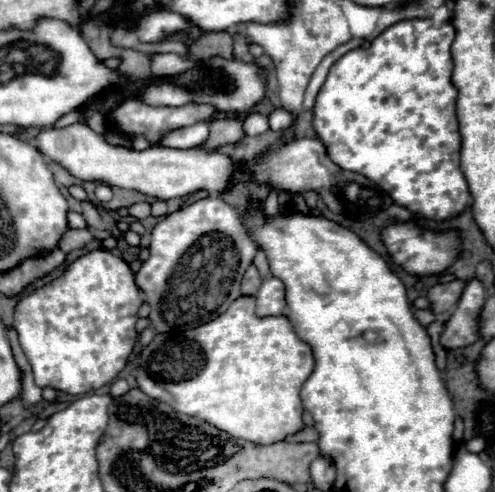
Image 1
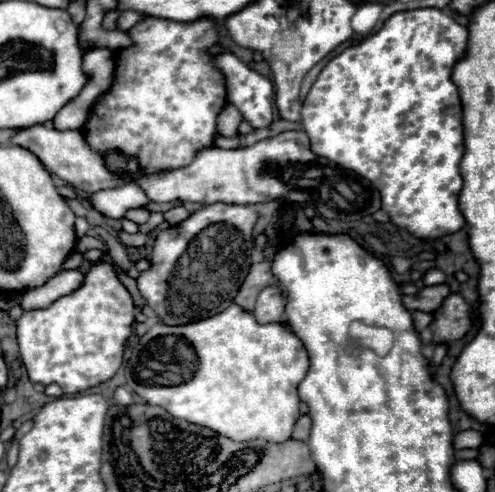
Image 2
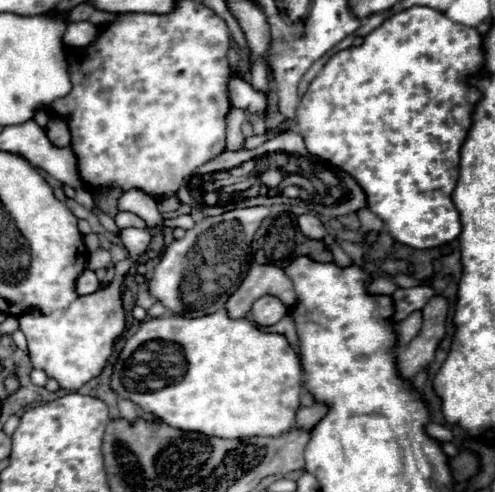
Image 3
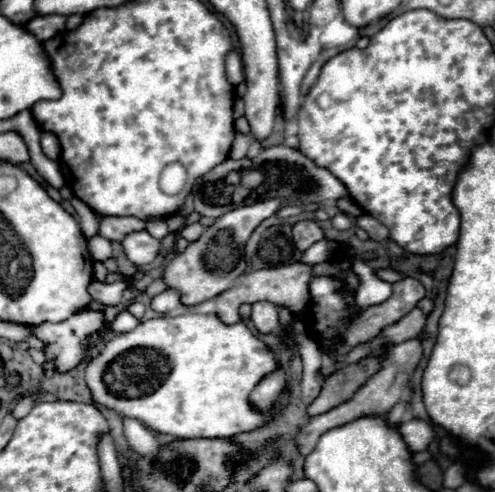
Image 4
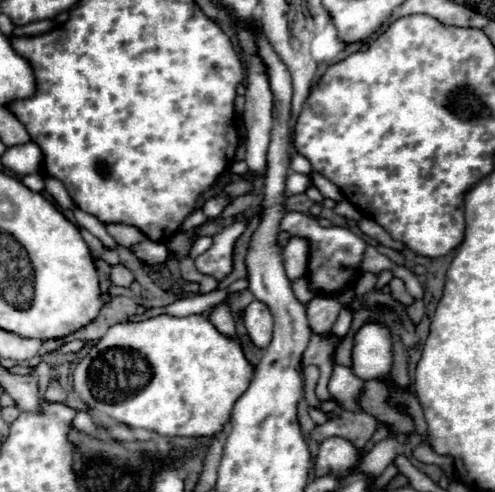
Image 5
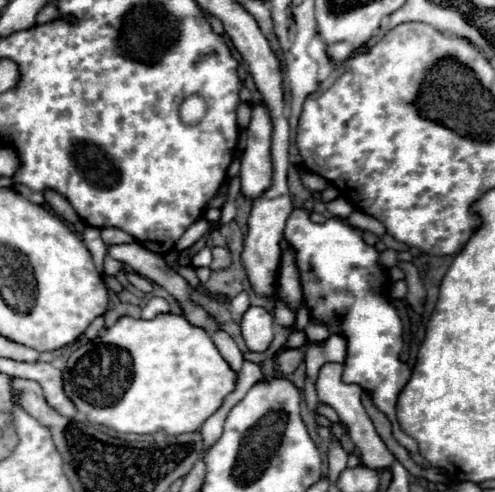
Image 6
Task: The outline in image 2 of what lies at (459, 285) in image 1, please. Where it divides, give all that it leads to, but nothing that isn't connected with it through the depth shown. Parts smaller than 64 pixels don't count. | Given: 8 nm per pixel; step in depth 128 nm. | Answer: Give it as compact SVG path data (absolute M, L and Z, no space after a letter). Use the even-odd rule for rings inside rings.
M446 284L428 286L418 292L418 296L404 296L404 306L408 310L422 310L422 312L436 312L442 308L442 302L448 298L450 288Z

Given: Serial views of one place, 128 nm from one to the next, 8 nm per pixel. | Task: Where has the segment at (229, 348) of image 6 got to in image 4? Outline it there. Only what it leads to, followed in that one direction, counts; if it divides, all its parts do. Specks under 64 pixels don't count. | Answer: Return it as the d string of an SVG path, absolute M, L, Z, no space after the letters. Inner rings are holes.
M294 262L288 266L278 266L278 268L262 268L262 270L254 270L248 272L240 278L240 282L236 286L232 286L228 292L222 292L216 298L216 314L220 316L222 322L226 324L236 324L240 322L240 306L242 304L252 304L252 302L260 302L260 300L268 300L276 306L288 308L294 314L300 314L306 306L308 306L308 280L312 278L312 266L304 264L304 262Z

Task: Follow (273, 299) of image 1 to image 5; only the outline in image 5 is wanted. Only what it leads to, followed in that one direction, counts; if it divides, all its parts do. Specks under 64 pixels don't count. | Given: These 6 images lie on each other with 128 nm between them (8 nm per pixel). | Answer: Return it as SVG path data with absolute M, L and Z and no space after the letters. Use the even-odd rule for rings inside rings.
M254 300L246 308L244 322L246 322L246 330L252 338L252 342L260 348L266 348L272 340L272 326L274 326L274 320L272 320L272 314L270 314L268 306L264 302Z

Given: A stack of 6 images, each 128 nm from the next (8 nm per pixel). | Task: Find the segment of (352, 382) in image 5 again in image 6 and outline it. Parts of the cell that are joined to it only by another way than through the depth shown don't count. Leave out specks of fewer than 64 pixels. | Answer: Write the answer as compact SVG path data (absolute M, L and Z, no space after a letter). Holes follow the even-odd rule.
M308 322L308 326L306 326L306 336L310 338L310 342L314 342L314 344L320 344L320 342L324 342L328 336L330 336L330 328L328 326L324 326L322 322ZM328 362L322 366L320 370L320 376L318 376L318 382L316 382L316 390L318 390L318 398L326 404L330 404L338 416L340 416L340 422L344 422L350 430L350 438L352 442L360 448L360 456L362 456L362 462L370 468L378 468L378 470L384 470L384 468L390 468L394 462L396 462L396 456L386 448L386 444L382 442L382 438L376 434L374 430L374 424L372 420L368 418L364 406L362 406L362 388L358 384L346 384L342 380L342 372L344 372L344 366L342 364L334 364L334 362Z

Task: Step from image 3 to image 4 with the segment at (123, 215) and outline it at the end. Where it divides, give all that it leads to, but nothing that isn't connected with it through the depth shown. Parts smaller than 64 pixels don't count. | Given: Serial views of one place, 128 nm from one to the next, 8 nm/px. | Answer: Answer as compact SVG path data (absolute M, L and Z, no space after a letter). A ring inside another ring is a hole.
M106 216L100 222L98 234L108 240L122 240L126 234L144 230L144 220L134 218L134 216Z

